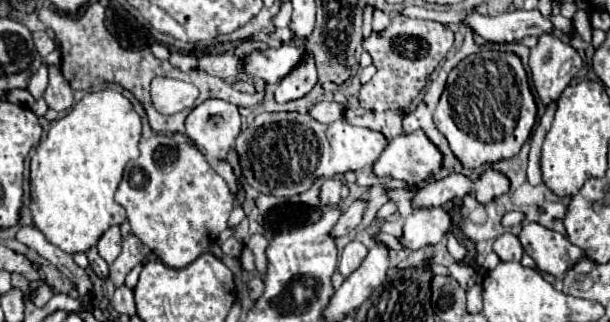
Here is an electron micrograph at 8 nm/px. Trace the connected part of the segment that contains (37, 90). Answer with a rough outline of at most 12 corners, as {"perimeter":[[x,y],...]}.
{"perimeter":[[47,64],[31,76],[27,84],[35,100],[47,88]]}

